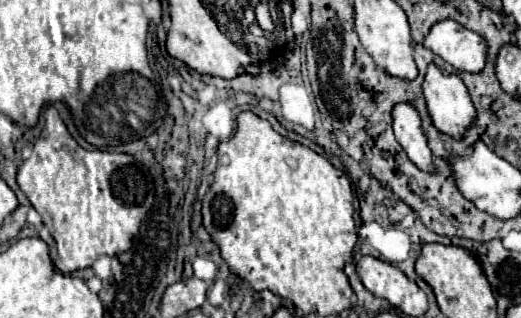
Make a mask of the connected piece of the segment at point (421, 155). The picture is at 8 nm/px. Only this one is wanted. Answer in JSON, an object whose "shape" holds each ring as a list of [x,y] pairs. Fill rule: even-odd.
{"shape":[[[398,103],[392,109],[392,127],[398,143],[406,151],[408,159],[422,171],[434,173],[432,151],[422,129],[420,115],[410,103]]]}

